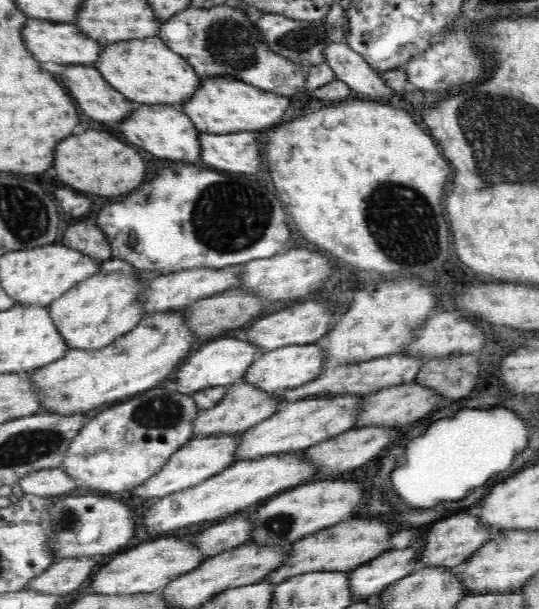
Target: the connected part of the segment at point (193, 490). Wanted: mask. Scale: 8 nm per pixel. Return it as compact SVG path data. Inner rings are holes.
M292 452L264 457L258 461L236 461L199 485L160 498L160 502L156 502L152 508L141 512L142 524L148 534L158 536L158 534L184 530L198 522L216 520L220 516L230 516L230 514L236 514L238 510L244 510L264 500L266 496L274 496L280 490L300 484L302 480L310 478L310 472L312 472L310 465L302 464L302 461L298 460L297 453Z

